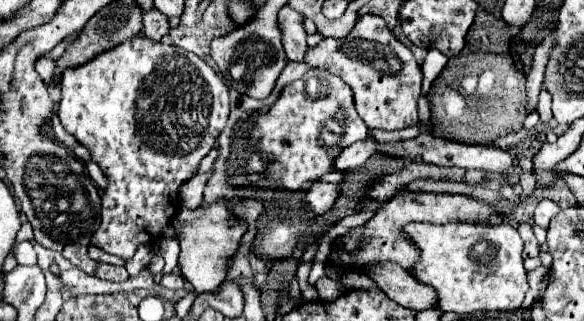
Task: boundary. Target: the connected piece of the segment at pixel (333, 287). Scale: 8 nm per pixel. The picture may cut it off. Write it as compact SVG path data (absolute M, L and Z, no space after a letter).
M321 276L317 280L315 288L317 288L321 300L337 300L339 296L343 296L347 292L337 280L329 280L329 276Z

